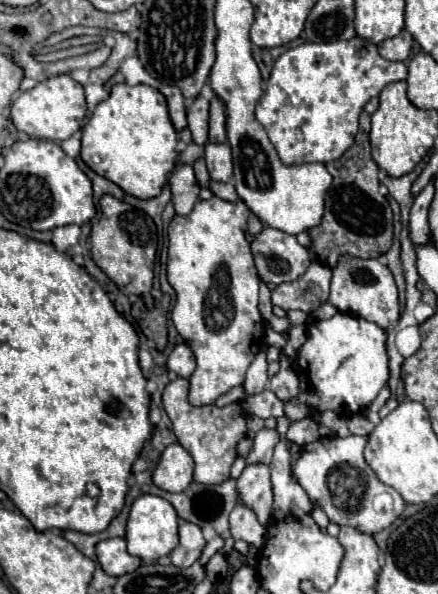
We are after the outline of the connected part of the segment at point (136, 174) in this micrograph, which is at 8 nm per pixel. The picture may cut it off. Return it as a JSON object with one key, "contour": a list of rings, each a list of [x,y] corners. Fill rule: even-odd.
{"contour":[[[115,84],[111,88],[111,94],[107,100],[103,100],[91,114],[91,118],[81,128],[81,158],[83,162],[97,172],[99,176],[105,176],[107,180],[115,182],[119,188],[123,188],[127,194],[137,198],[155,198],[163,184],[167,182],[167,174],[175,168],[177,160],[177,132],[169,120],[167,102],[163,94],[151,86],[137,84]]]}

